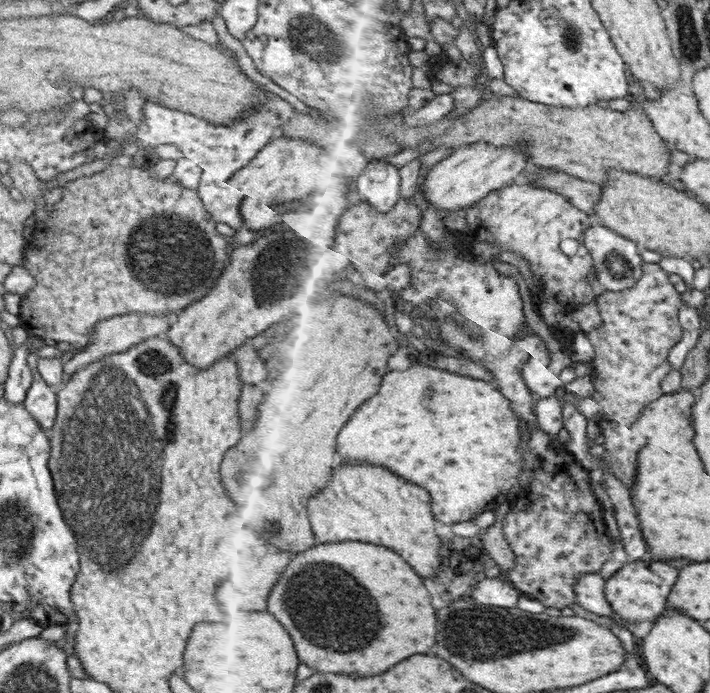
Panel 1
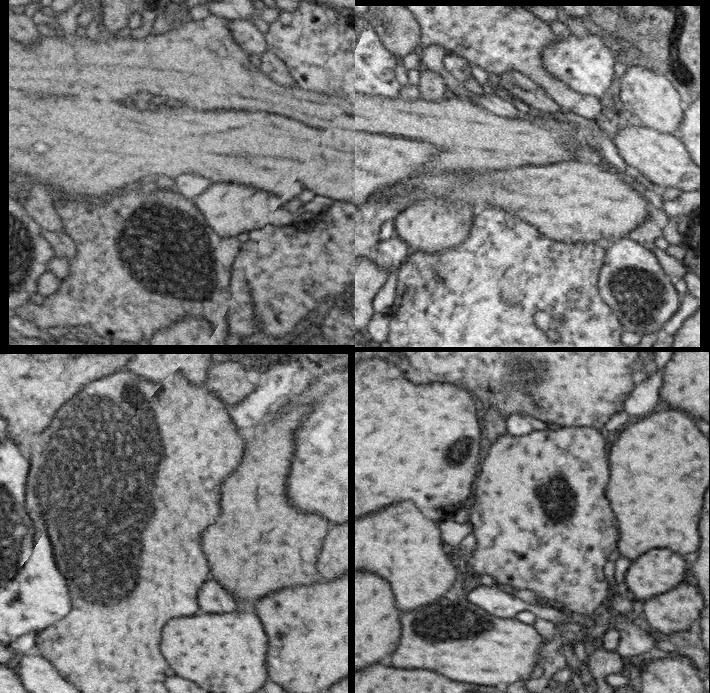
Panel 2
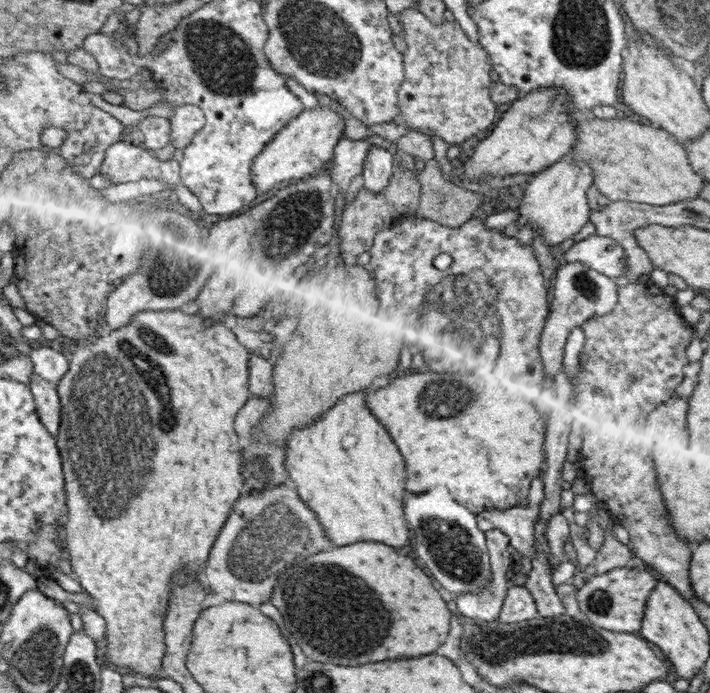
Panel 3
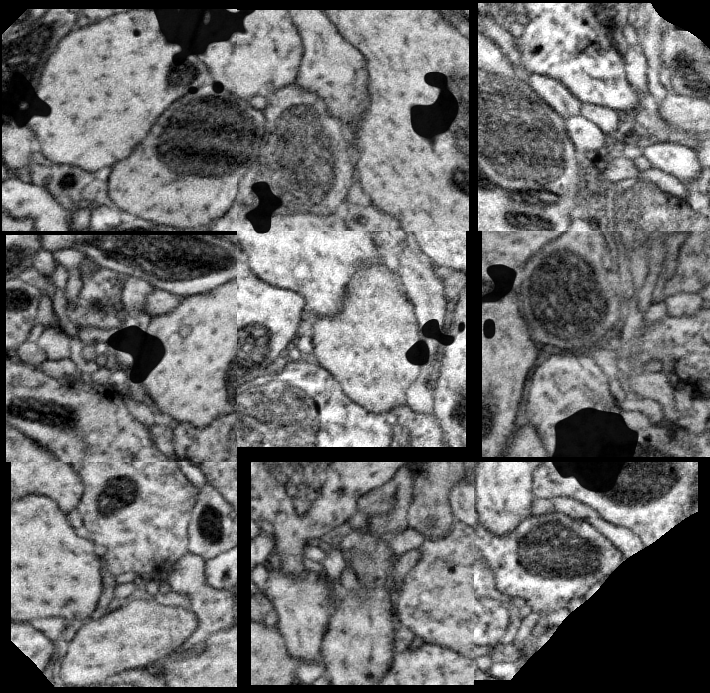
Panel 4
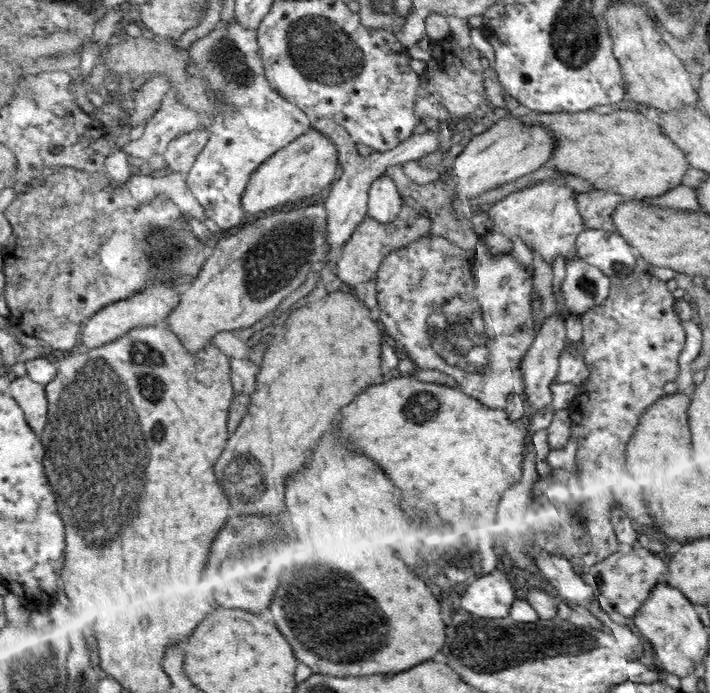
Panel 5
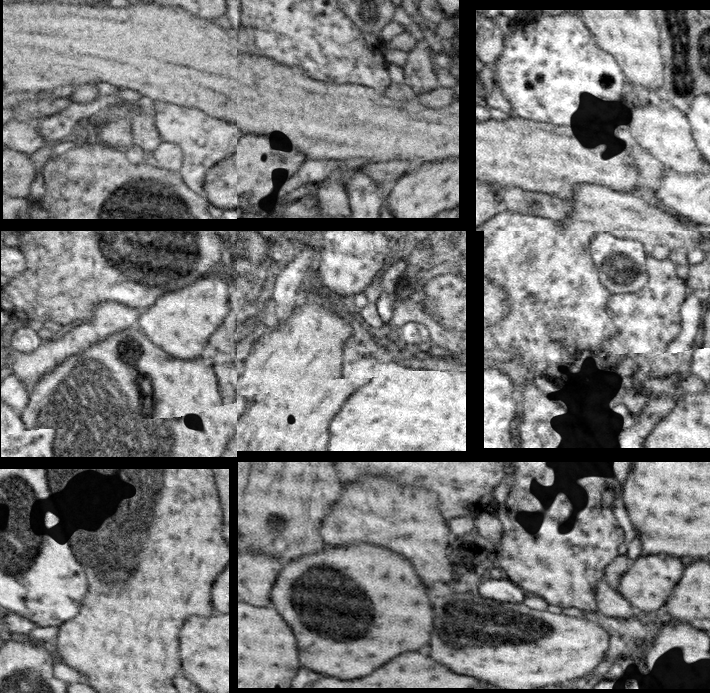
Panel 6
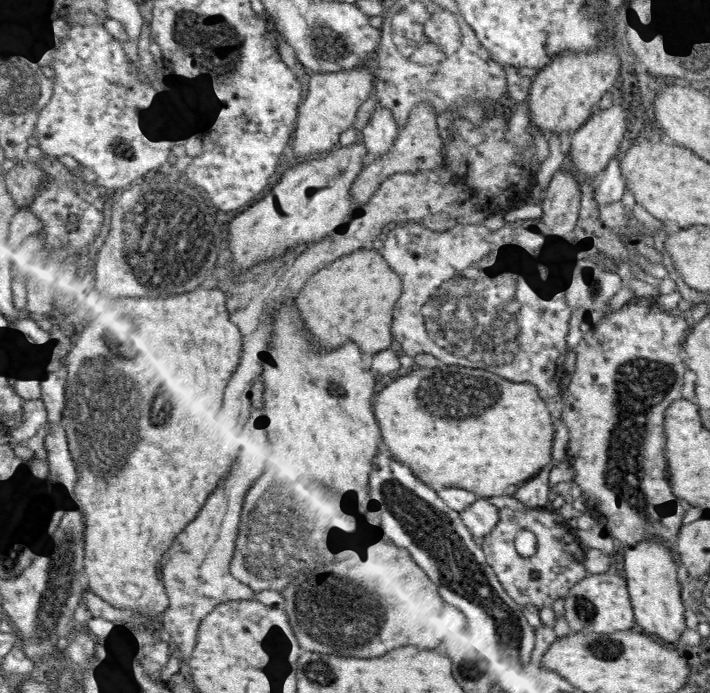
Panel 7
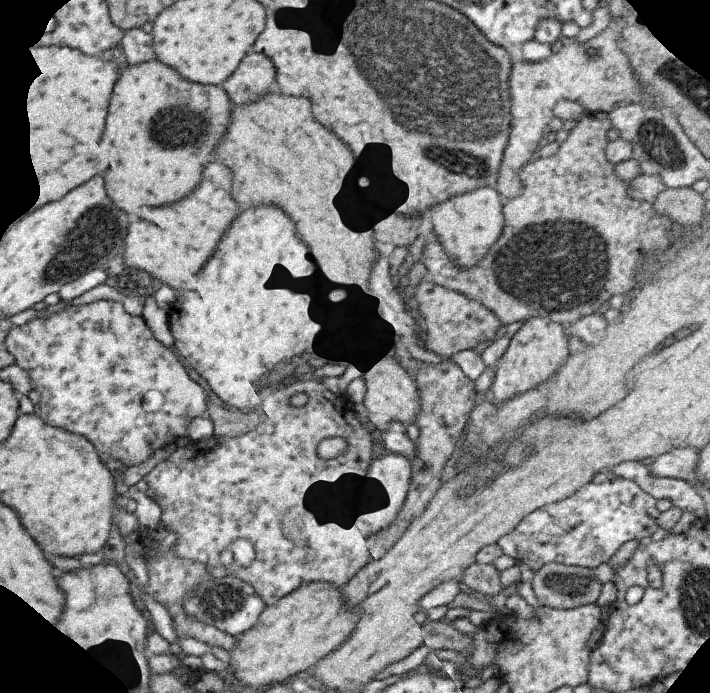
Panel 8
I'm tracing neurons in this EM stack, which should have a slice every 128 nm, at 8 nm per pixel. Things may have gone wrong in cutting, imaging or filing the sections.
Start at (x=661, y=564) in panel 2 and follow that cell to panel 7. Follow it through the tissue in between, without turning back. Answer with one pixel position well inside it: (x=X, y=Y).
(x=602, y=603)

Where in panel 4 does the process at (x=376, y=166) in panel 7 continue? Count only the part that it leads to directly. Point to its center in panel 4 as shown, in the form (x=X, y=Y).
(x=442, y=466)

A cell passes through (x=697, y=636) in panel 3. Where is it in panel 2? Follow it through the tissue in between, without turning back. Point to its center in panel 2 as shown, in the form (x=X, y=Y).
(x=671, y=692)

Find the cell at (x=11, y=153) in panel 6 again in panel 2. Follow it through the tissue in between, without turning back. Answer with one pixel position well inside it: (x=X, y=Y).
(x=39, y=202)

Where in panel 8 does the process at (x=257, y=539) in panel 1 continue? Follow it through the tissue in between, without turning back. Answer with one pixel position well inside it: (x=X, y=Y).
(x=254, y=76)

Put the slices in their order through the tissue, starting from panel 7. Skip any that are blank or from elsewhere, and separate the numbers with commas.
7, 4, 3, 5, 1, 6, 8, 2

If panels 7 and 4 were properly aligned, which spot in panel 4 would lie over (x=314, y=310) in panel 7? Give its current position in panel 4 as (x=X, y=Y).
(x=396, y=334)

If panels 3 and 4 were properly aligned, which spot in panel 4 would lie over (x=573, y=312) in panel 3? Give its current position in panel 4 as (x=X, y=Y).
(x=211, y=508)

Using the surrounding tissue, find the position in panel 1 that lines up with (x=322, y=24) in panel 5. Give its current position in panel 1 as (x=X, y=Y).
(x=314, y=14)

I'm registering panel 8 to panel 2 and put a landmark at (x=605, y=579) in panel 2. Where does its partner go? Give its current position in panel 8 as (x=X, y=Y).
(x=22, y=380)

